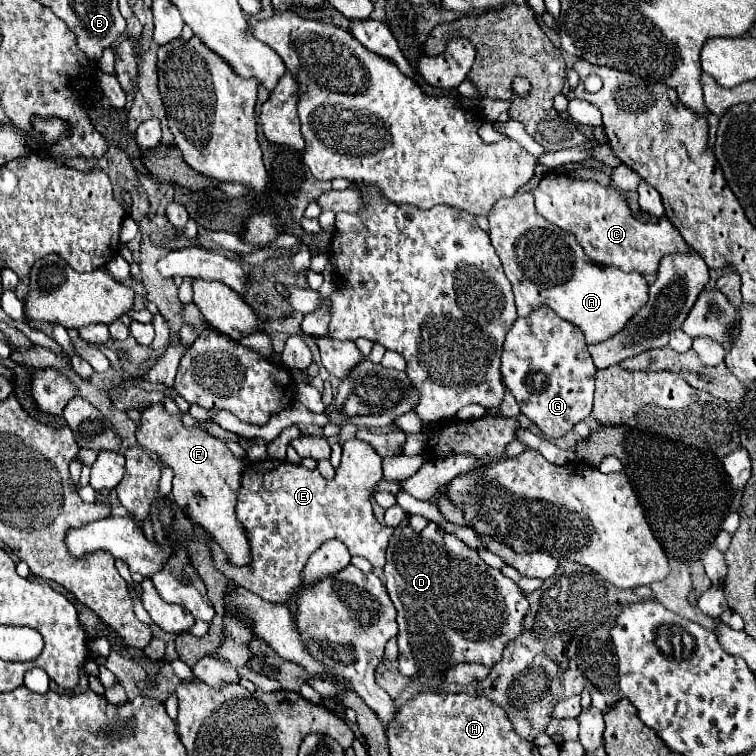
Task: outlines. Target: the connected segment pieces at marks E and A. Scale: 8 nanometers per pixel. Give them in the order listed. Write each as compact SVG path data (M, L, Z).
M355 439L345 441L341 465L337 467L333 479L323 479L317 469L309 471L301 465L293 465L293 463L285 463L285 461L265 459L265 461L249 463L241 475L241 487L237 493L235 511L237 511L237 519L241 521L245 535L249 539L251 563L247 563L243 567L231 565L225 551L221 551L221 547L217 547L217 541L207 533L207 537L209 537L207 545L211 551L211 559L215 563L215 569L221 571L229 581L237 583L239 587L249 589L251 593L255 593L267 601L287 603L293 595L299 595L301 571L303 571L309 555L313 555L313 551L317 551L317 547L321 547L321 543L325 543L325 539L341 539L347 545L351 555L365 557L367 561L371 561L373 567L383 567L385 565L385 549L387 549L393 529L383 527L373 513L371 499L373 499L375 487L379 485L381 479L383 479L381 457L375 453L375 449L369 443L355 441Z
M531 191L515 193L509 199L507 197L499 199L493 205L487 219L489 219L489 227L491 227L491 231L489 231L491 245L495 247L499 259L501 259L501 265L505 269L505 275L509 277L509 281L513 285L519 317L529 315L539 305L549 305L561 319L571 321L573 325L581 327L581 331L585 333L585 341L589 345L595 345L595 343L601 343L613 335L617 335L617 331L623 331L625 325L629 323L629 319L633 319L633 315L637 315L637 311L641 311L641 307L645 307L645 303L649 299L649 285L647 285L645 277L637 271L625 273L613 265L605 267L605 265L593 263L585 255L583 247L577 243L577 237L573 233L553 227L553 223L549 223L545 217L541 217L537 213Z

